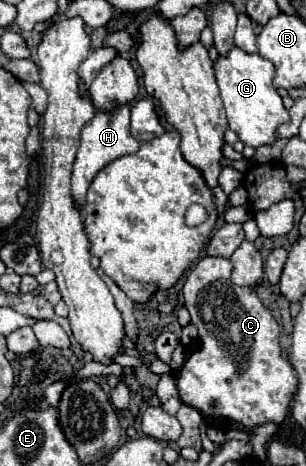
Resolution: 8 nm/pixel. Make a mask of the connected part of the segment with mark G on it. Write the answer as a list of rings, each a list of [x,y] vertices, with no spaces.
[[[233,47],[229,55],[219,57],[215,61],[215,77],[227,111],[229,129],[233,129],[245,145],[251,147],[273,145],[277,141],[277,127],[289,121],[289,111],[283,107],[283,99],[273,87],[273,77],[275,77],[273,63],[257,53],[249,55]]]

